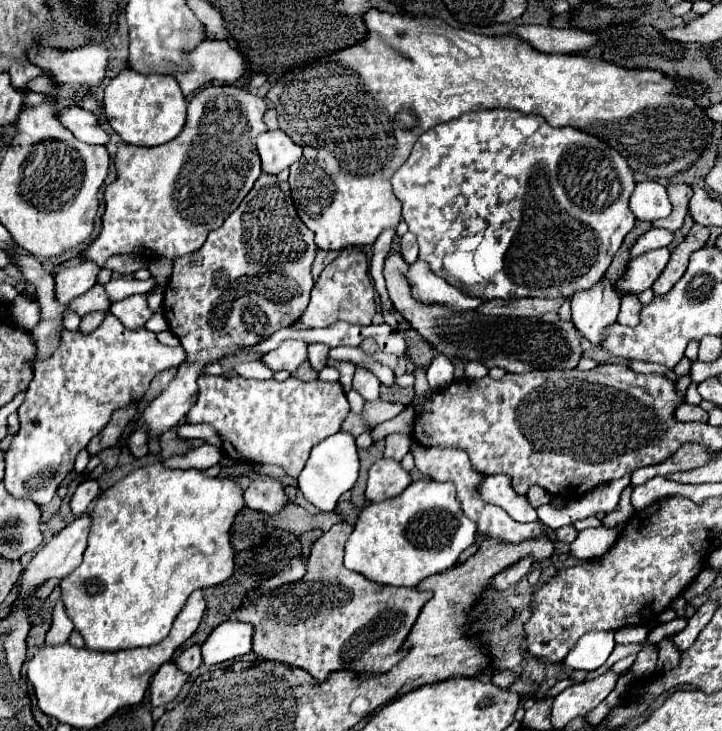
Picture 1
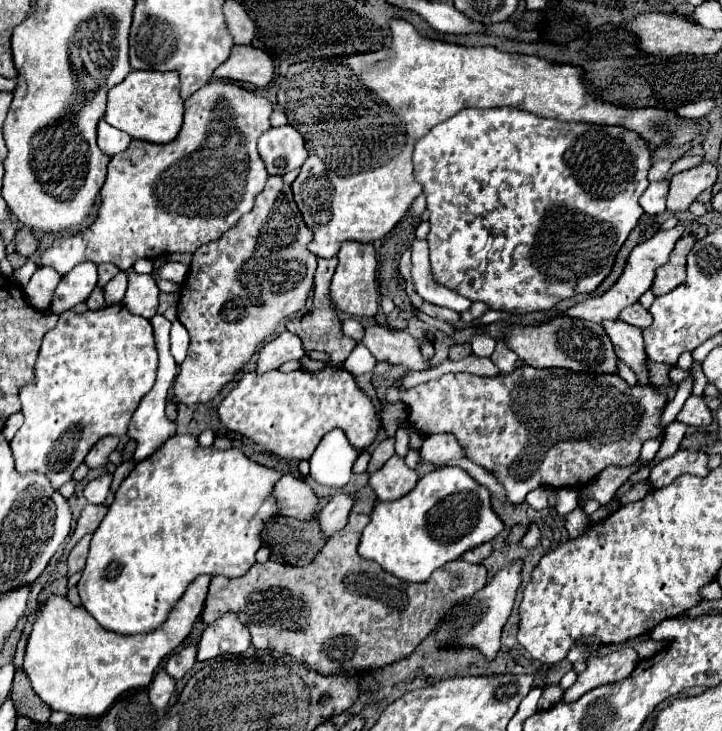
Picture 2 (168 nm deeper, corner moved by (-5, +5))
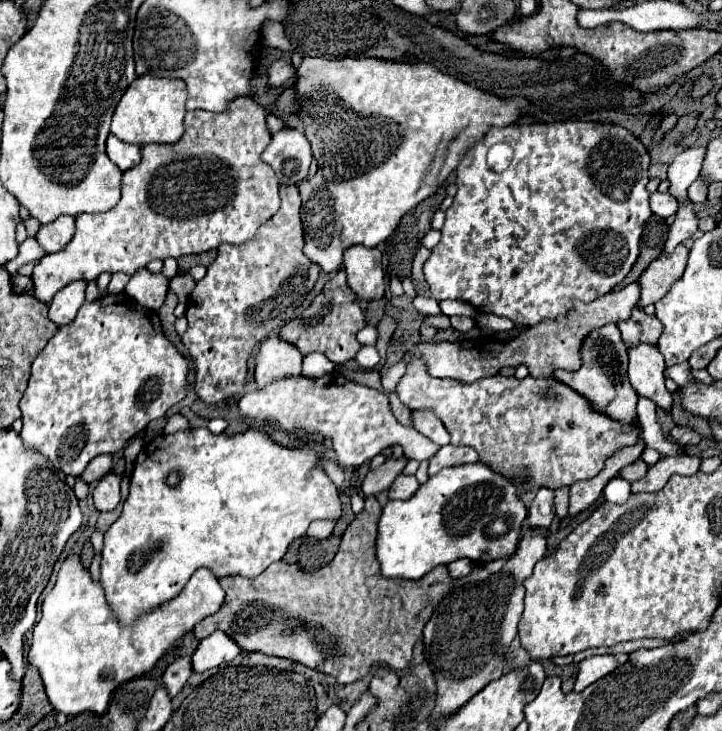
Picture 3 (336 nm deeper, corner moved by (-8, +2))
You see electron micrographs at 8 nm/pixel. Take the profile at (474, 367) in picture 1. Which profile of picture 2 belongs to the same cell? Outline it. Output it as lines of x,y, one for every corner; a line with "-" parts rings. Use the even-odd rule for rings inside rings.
477,335
471,341
471,347
477,357
491,357
491,353
495,351
495,339
491,339
487,335

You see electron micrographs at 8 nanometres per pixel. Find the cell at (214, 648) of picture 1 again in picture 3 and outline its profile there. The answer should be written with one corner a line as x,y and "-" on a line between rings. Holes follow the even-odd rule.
218,630
218,632
206,636
204,640
200,640
200,644
192,656
192,668
194,668
194,672
206,672
224,662
234,660
240,652
242,650
236,646
236,642

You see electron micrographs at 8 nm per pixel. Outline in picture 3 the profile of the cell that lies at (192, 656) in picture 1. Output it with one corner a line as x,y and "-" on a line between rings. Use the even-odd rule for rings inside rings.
188,656
174,660
174,662
166,668
166,672
164,672
164,676
162,676
162,682
164,682
164,686
166,686
168,694
170,694
170,698
174,698
174,696
184,688
186,680
190,678
190,674
192,674
192,664
190,664
190,658
188,658

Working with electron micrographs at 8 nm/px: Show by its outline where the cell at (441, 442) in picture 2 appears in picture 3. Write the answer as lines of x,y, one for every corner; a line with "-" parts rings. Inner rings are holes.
412,410
412,426
440,446
450,444
450,434
444,424
440,424
440,418
436,418
430,410

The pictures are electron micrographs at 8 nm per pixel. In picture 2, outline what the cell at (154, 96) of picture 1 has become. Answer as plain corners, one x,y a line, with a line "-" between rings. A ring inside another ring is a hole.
131,71
109,91
105,121
125,131
131,139
151,143
173,141
183,125
183,99
179,95
177,71

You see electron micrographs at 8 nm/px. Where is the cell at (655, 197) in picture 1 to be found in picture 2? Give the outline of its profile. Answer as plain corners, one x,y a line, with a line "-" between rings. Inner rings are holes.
667,181
649,183
649,187
645,189
645,193
643,193
641,199
639,199
643,211
649,213
649,215
659,215
659,213
663,213
663,211
665,211
667,193
669,193
669,183
667,183

